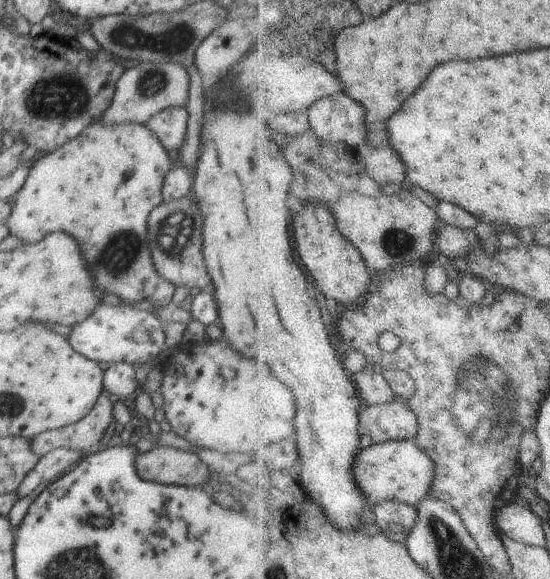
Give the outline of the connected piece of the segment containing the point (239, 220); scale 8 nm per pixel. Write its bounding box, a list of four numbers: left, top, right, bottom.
[193,111,374,533]

